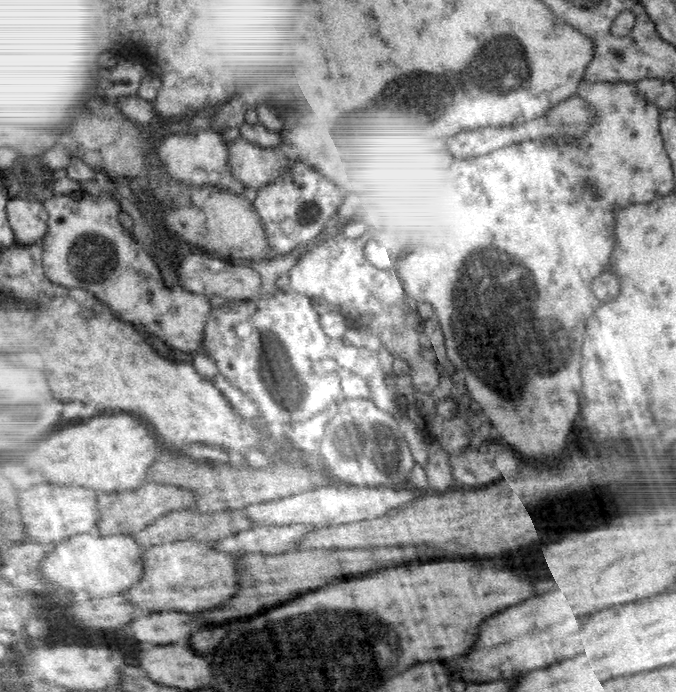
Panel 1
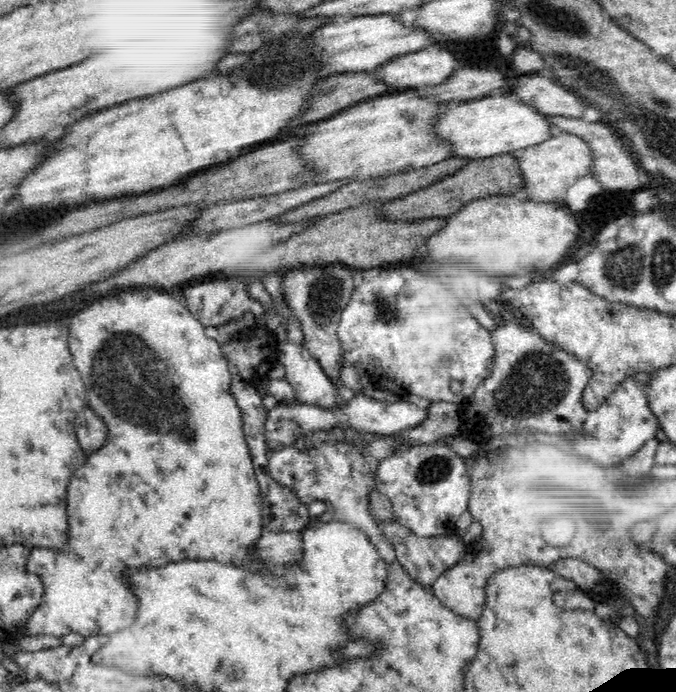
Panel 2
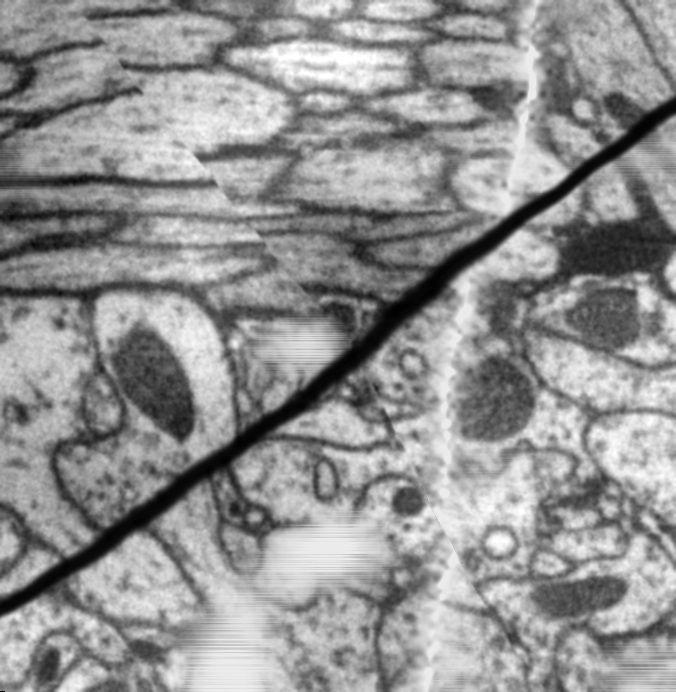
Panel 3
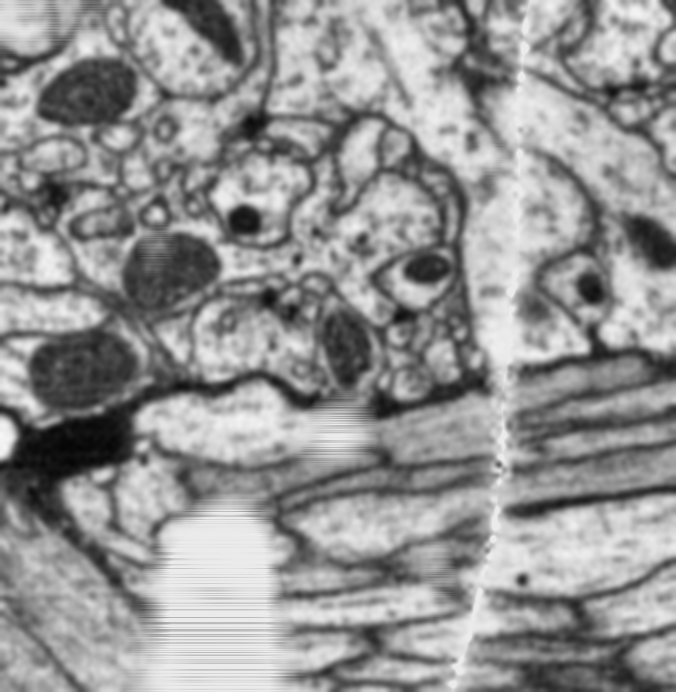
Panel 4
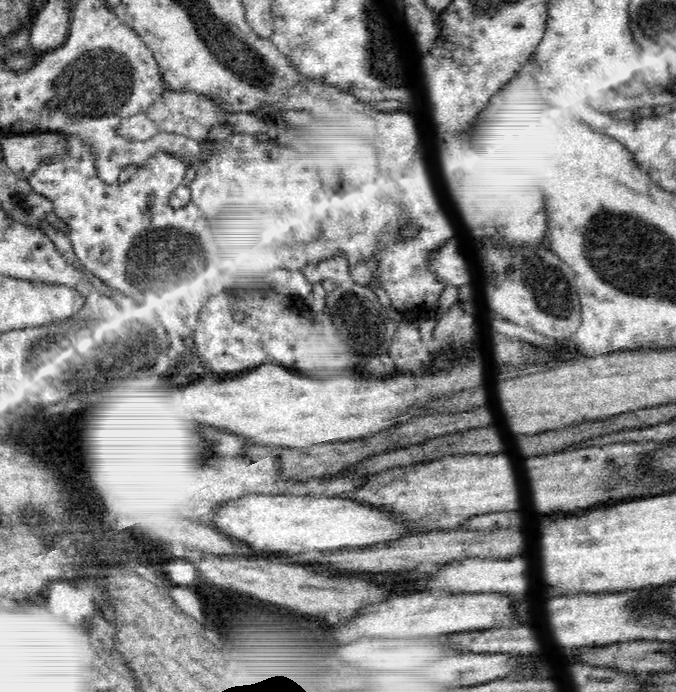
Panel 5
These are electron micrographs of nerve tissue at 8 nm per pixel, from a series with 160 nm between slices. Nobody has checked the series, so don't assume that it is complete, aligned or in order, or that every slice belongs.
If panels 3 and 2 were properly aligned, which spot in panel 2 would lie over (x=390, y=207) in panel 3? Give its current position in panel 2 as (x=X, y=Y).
(x=346, y=184)

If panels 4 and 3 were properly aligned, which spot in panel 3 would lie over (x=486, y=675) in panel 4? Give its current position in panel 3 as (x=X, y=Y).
(x=220, y=0)

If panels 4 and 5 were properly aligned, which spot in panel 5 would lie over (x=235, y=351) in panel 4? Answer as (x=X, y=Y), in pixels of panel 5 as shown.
(x=241, y=340)

